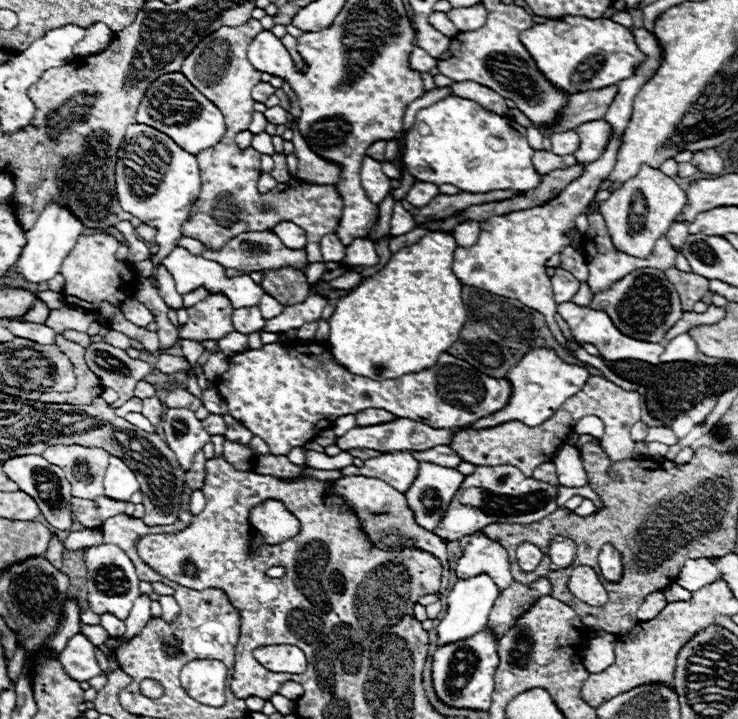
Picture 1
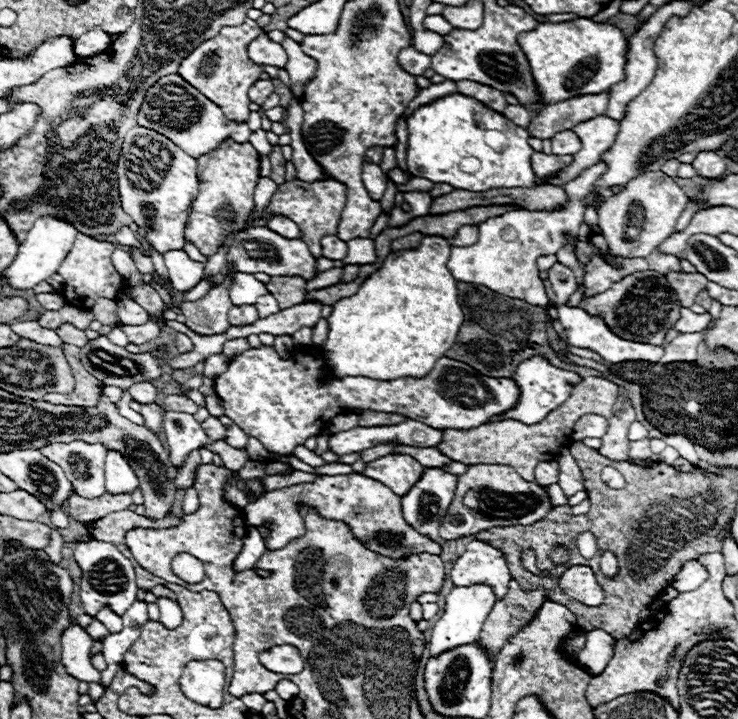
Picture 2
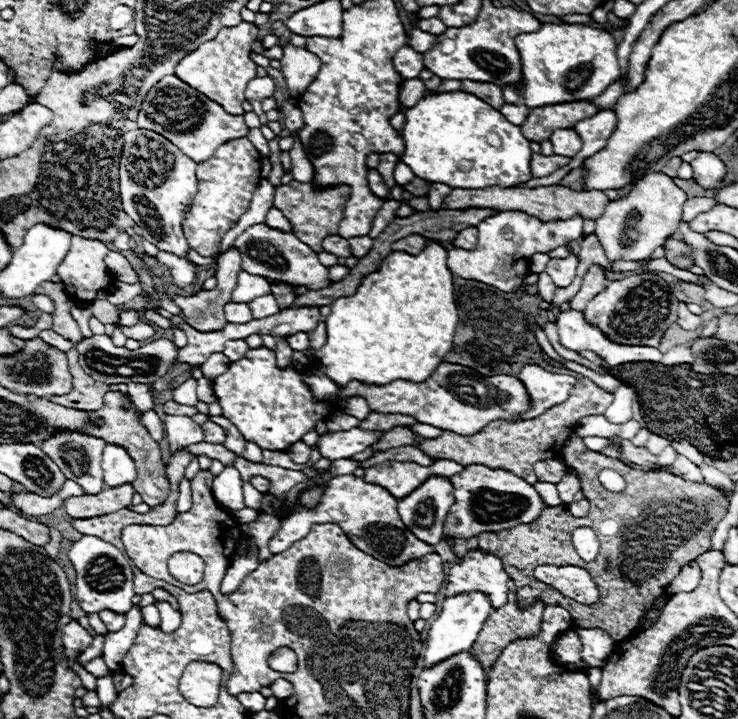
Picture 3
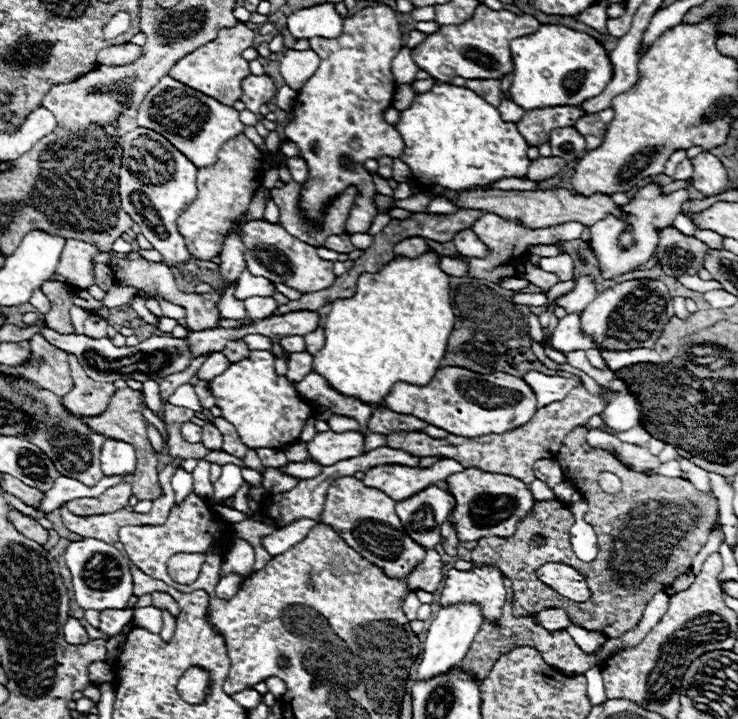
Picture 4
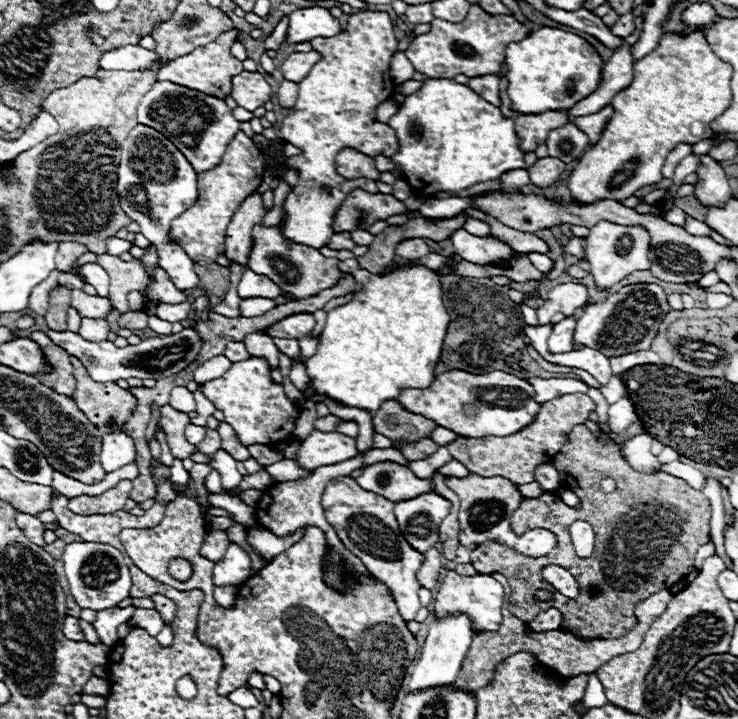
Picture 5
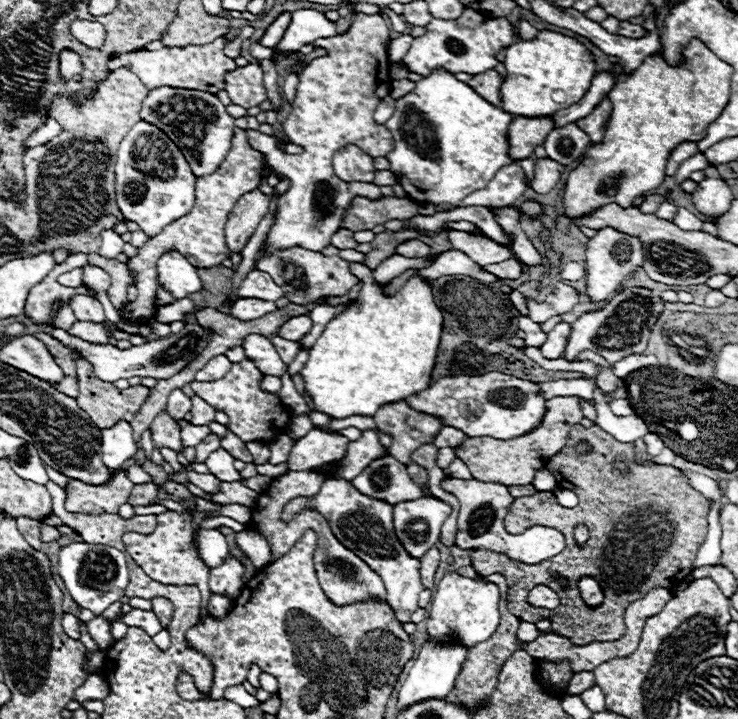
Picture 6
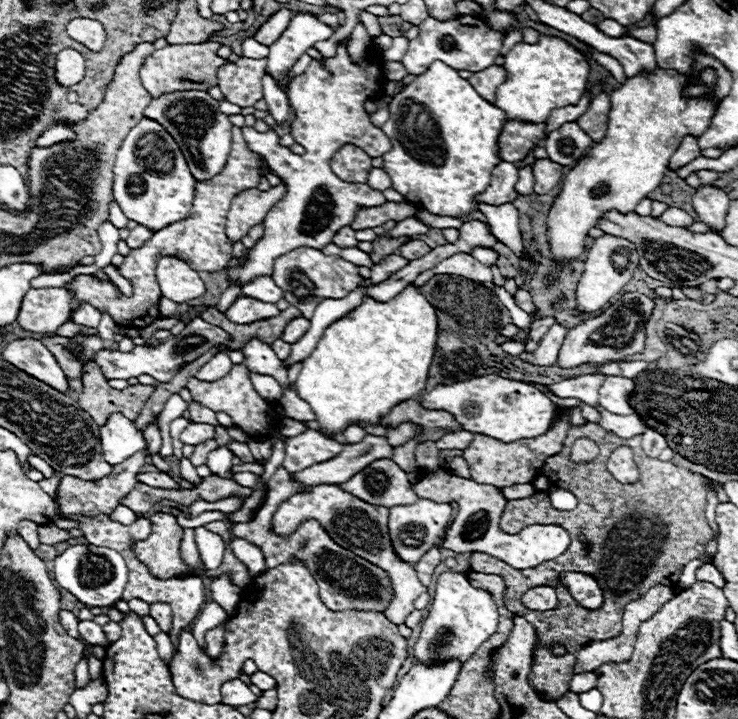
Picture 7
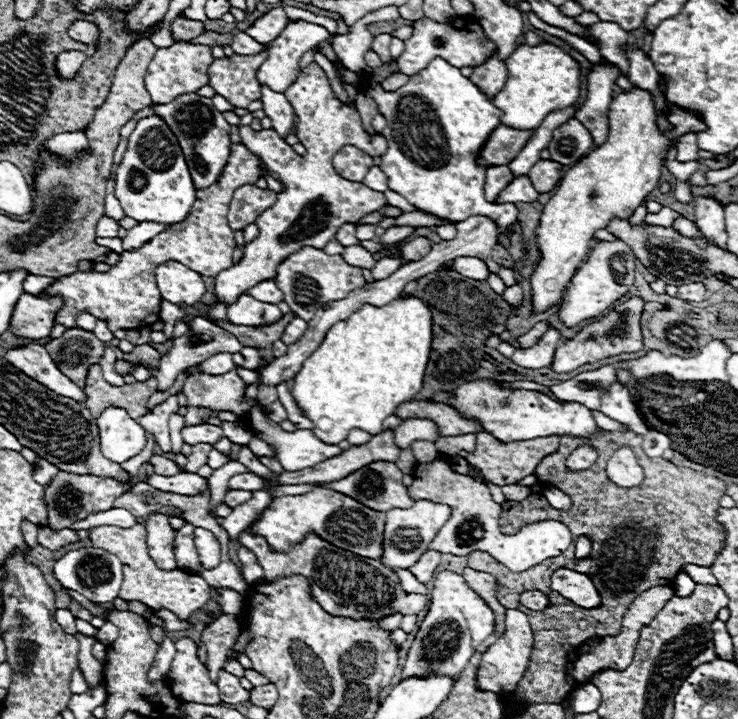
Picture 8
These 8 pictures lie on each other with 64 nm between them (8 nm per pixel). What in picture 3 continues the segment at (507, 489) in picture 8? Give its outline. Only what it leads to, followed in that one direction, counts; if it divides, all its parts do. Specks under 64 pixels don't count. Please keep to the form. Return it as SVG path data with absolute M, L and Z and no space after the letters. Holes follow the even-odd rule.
M580 378L578 384L572 388L566 402L548 408L538 418L532 418L532 420L526 420L526 422L520 422L520 424L496 422L496 424L490 424L488 428L484 428L484 432L480 432L476 436L460 436L460 434L454 434L454 432L444 432L436 440L426 440L426 438L414 436L408 428L392 428L374 446L374 452L378 452L380 448L416 446L426 456L432 456L432 458L448 458L448 460L454 460L462 466L482 464L482 466L488 466L488 468L508 470L508 472L520 476L522 480L528 480L530 484L534 484L536 474L534 474L532 466L536 464L536 452L558 452L564 446L564 440L574 432L574 428L576 428L576 424L582 416L604 414L604 410L610 406L610 402L612 402L612 394L600 390L592 380ZM538 482L538 484L534 484L534 488L536 488L536 492L540 494L540 498L546 502L546 504L550 504L550 506L558 506L560 504L560 496L558 496L558 490L556 490L556 486L554 484L544 484L544 482Z

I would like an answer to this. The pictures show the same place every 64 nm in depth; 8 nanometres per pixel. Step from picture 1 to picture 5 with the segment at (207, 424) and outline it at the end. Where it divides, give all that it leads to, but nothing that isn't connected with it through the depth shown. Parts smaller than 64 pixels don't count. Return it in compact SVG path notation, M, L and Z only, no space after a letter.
M206 428L206 438L198 444L198 450L202 454L214 454L216 450L220 450L220 434L216 430Z

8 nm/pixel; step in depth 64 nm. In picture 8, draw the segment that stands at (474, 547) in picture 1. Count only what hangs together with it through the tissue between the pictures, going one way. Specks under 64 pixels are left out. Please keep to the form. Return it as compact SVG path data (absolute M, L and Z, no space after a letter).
M444 570L434 578L428 614L422 620L420 630L408 650L400 678L406 680L412 676L422 678L422 676L446 674L456 682L466 662L472 658L476 646L480 646L492 632L494 632L492 610L484 604L480 596L476 596L470 590L470 586L460 574Z

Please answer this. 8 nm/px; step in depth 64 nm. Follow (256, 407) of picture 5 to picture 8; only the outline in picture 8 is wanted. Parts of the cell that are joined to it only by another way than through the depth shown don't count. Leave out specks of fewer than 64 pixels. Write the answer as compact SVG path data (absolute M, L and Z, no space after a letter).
M230 370L220 376L210 376L210 374L190 376L186 380L182 392L188 398L188 406L230 410L242 422L246 422L250 406L258 404L258 402L242 402L244 388L246 388L246 384L240 380L236 370Z

